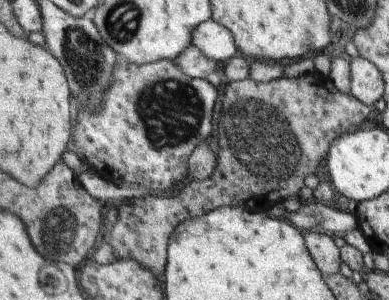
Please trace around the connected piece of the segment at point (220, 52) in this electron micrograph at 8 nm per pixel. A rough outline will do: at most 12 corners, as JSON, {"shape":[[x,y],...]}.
{"shape":[[212,20],[195,30],[192,45],[216,62],[238,53],[232,33]]}

